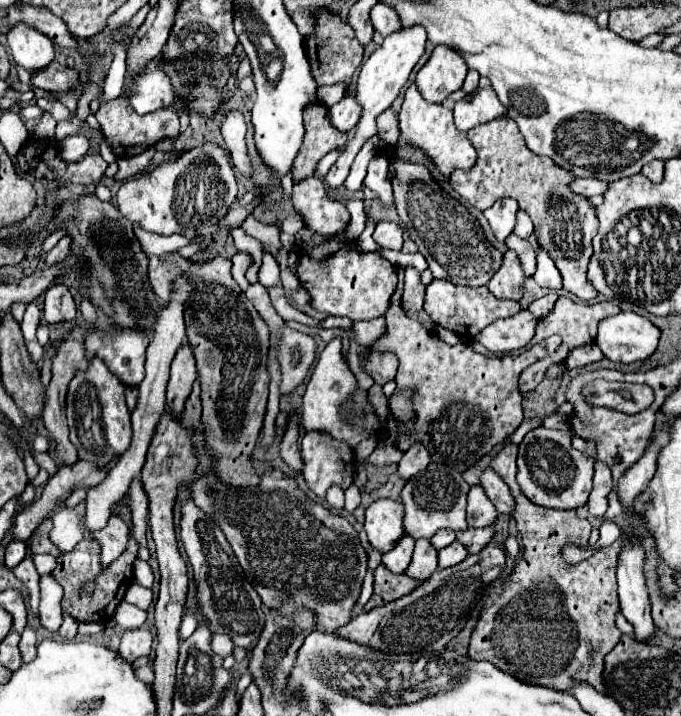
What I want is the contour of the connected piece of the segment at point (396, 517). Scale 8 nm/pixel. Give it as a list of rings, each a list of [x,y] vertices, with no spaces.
[[[388,498],[372,502],[370,508],[366,510],[364,522],[368,542],[380,552],[388,552],[390,548],[394,548],[394,544],[404,536],[402,518],[404,518],[402,502]]]

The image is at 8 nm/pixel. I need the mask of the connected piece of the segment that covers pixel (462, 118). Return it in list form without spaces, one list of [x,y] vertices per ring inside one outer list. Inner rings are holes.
[[[480,78],[478,88],[454,104],[454,124],[462,132],[468,132],[470,128],[490,122],[504,114],[506,108],[500,104],[490,80],[486,78]]]

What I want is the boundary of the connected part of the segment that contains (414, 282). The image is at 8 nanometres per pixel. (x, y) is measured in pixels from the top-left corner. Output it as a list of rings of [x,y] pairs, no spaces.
[[[406,268],[406,282],[402,302],[410,310],[420,310],[424,304],[424,284],[420,282],[420,272],[414,268]]]

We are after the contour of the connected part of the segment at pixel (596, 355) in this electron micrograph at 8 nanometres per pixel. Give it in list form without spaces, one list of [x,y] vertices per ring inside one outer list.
[[[588,344],[588,346],[580,346],[580,348],[574,348],[568,358],[566,358],[566,364],[570,368],[582,368],[582,366],[588,366],[592,362],[598,362],[602,360],[604,354],[600,352],[600,348],[596,344]]]

